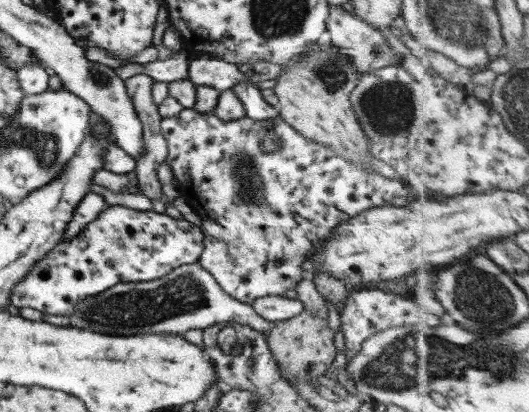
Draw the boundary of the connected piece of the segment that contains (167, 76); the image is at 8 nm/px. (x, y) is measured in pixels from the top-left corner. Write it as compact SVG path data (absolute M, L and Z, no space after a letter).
M180 49L168 59L157 59L145 64L128 62L116 68L115 71L117 71L117 75L123 80L143 73L151 76L157 82L185 81L189 79L189 62L195 59L193 54L189 54L185 49Z

